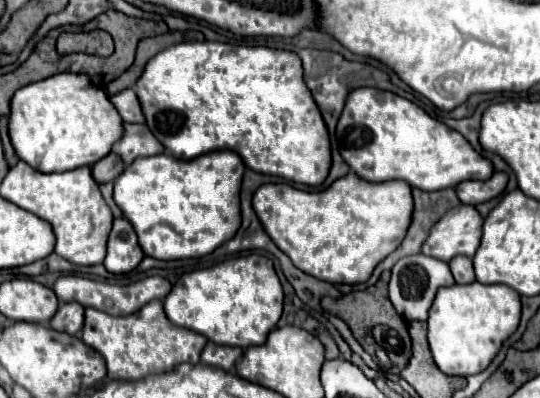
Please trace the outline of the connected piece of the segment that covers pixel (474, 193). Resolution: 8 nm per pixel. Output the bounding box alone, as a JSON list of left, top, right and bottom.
[456,172,508,204]

